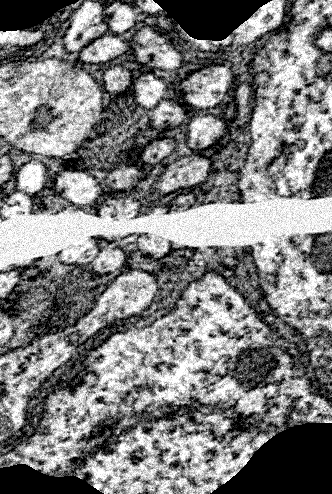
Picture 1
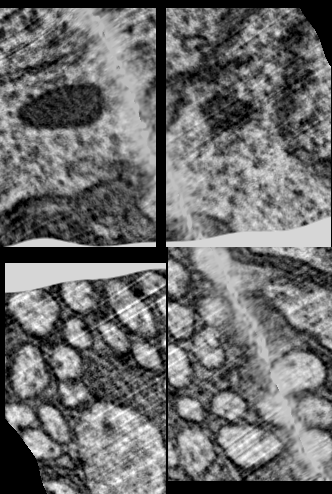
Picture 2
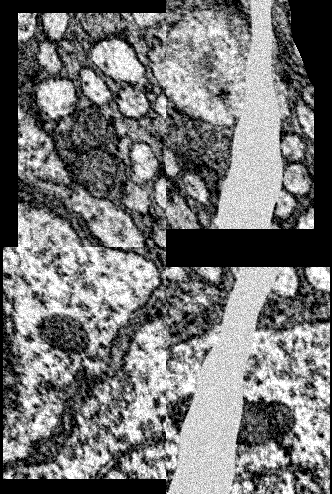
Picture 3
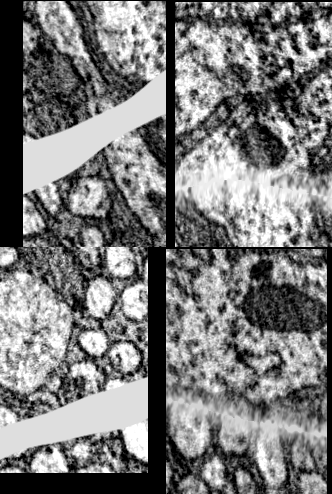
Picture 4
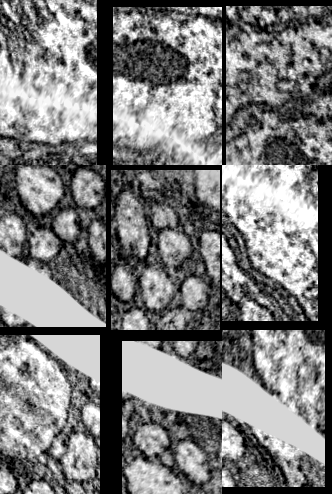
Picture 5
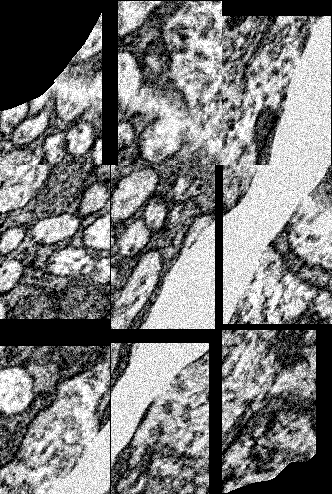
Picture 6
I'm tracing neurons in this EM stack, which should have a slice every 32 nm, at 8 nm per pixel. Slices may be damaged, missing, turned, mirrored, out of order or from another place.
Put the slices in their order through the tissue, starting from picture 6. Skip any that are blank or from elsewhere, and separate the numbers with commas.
6, 2, 5, 3, 4, 1

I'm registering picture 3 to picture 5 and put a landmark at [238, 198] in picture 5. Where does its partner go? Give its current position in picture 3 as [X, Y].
[87, 261]

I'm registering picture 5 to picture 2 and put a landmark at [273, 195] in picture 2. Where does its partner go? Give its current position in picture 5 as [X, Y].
[297, 234]

